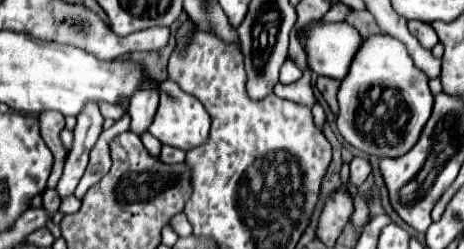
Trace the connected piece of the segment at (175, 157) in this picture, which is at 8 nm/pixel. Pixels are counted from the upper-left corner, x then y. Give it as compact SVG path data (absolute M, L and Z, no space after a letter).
M162 146L162 150L160 150L160 160L166 164L184 162L184 156L186 156L186 152L180 148L174 148L174 146Z

